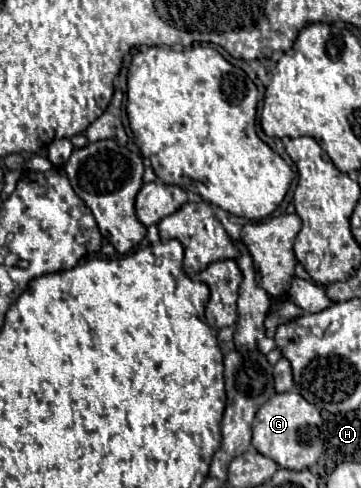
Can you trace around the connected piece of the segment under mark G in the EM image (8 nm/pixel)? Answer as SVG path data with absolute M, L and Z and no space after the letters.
M283 392L269 398L255 414L253 420L253 446L277 460L281 468L303 470L311 468L323 452L323 438L321 438L321 414L319 410L309 404L299 392Z

